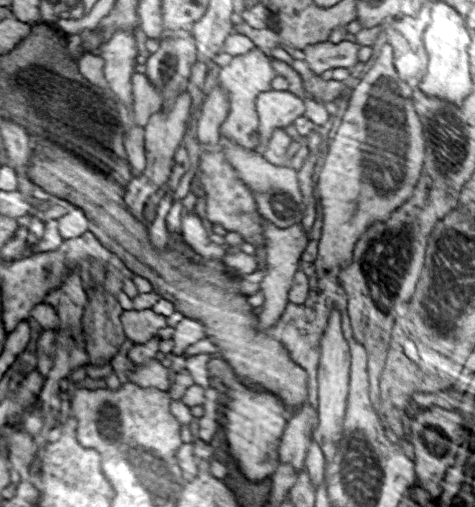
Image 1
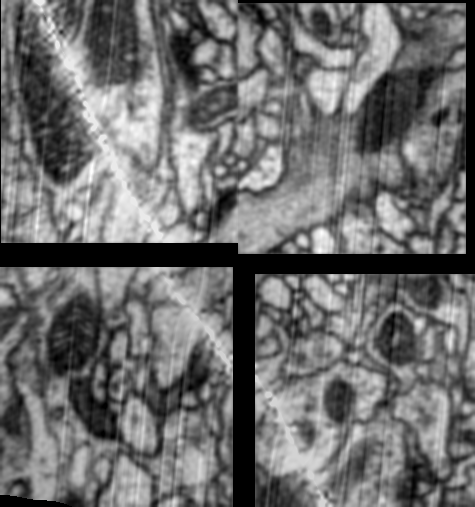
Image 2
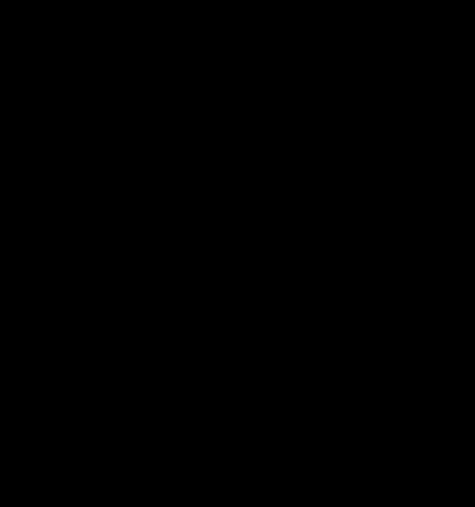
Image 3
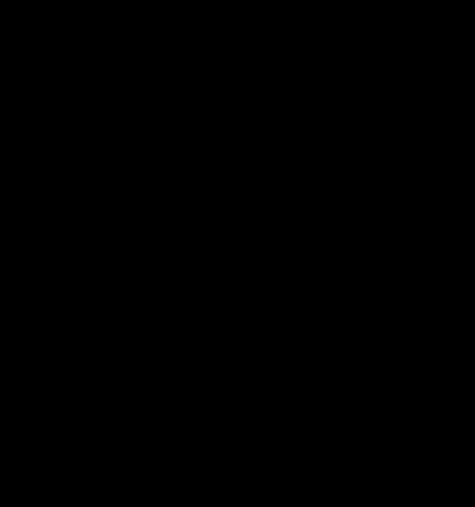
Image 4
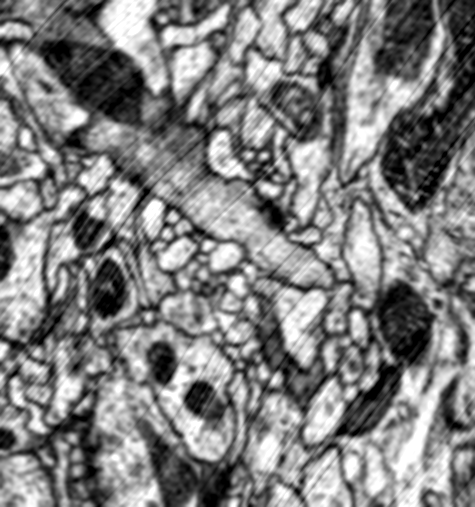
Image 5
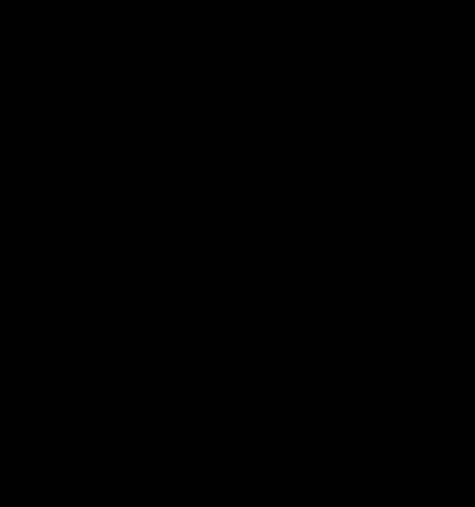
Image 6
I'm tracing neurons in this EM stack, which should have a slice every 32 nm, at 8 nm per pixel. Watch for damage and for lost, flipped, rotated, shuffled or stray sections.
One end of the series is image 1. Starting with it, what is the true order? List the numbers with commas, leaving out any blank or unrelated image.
1, 5, 2

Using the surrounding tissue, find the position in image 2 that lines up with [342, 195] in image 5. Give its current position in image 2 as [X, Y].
[149, 186]

